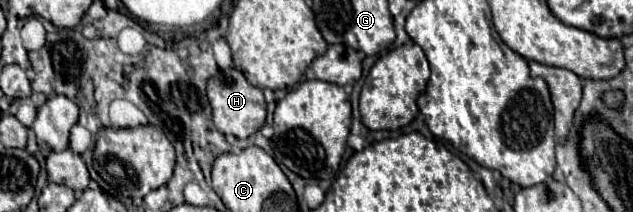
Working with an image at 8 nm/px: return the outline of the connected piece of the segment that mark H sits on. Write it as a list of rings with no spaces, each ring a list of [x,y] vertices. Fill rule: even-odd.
[[[231,67],[219,71],[215,77],[207,81],[207,97],[213,111],[213,123],[223,135],[235,135],[237,139],[247,139],[255,131],[259,131],[265,123],[265,99],[259,87],[253,87],[245,75]]]

